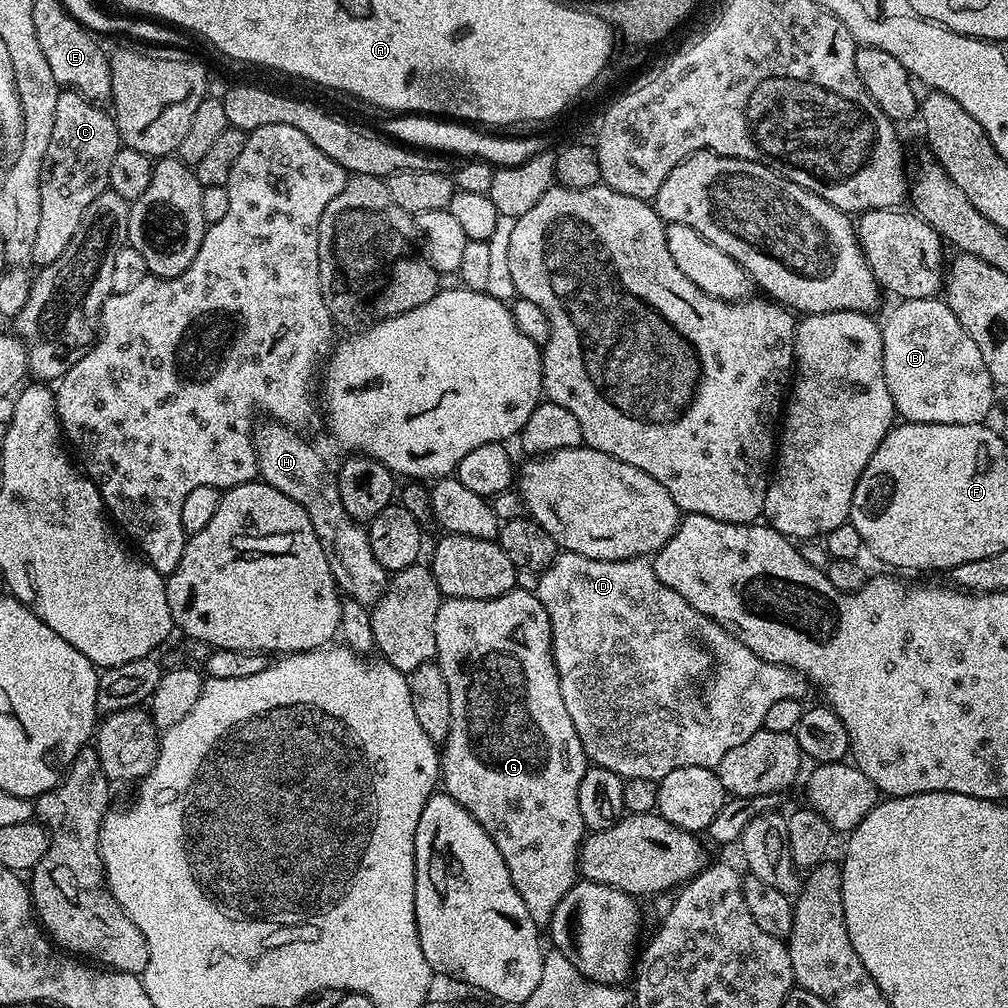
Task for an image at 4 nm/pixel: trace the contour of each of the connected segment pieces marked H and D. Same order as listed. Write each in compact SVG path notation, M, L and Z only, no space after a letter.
M275 422L264 423L268 424L257 423L252 430L259 479L274 486L274 490L282 490L286 498L294 498L294 502L310 514L310 526L314 526L314 534L318 534L318 542L322 542L322 550L341 593L365 606L375 604L388 589L390 573L382 567L378 558L374 558L367 527L346 514L346 506L342 506L342 498L338 495L336 472L328 469L327 462L300 437L303 435L299 431L289 431Z
M561 551L550 567L539 573L540 580L534 585L536 596L542 602L546 614L550 618L552 631L552 657L558 670L558 682L562 686L562 702L566 702L566 710L570 714L570 722L574 722L574 730L578 730L578 738L582 742L582 750L588 755L595 767L608 768L624 780L630 778L650 778L659 782L670 774L670 770L682 766L702 766L715 770L722 762L722 754L734 750L734 746L746 742L750 734L759 732L764 727L766 713L774 702L783 700L800 700L803 697L806 681L798 672L784 668L780 664L771 664L746 646L738 642L718 622L714 622L706 614L694 610L682 594L674 594L670 586L662 586L658 582L658 574L654 574L651 563L647 559L634 560L595 560L582 554Z

